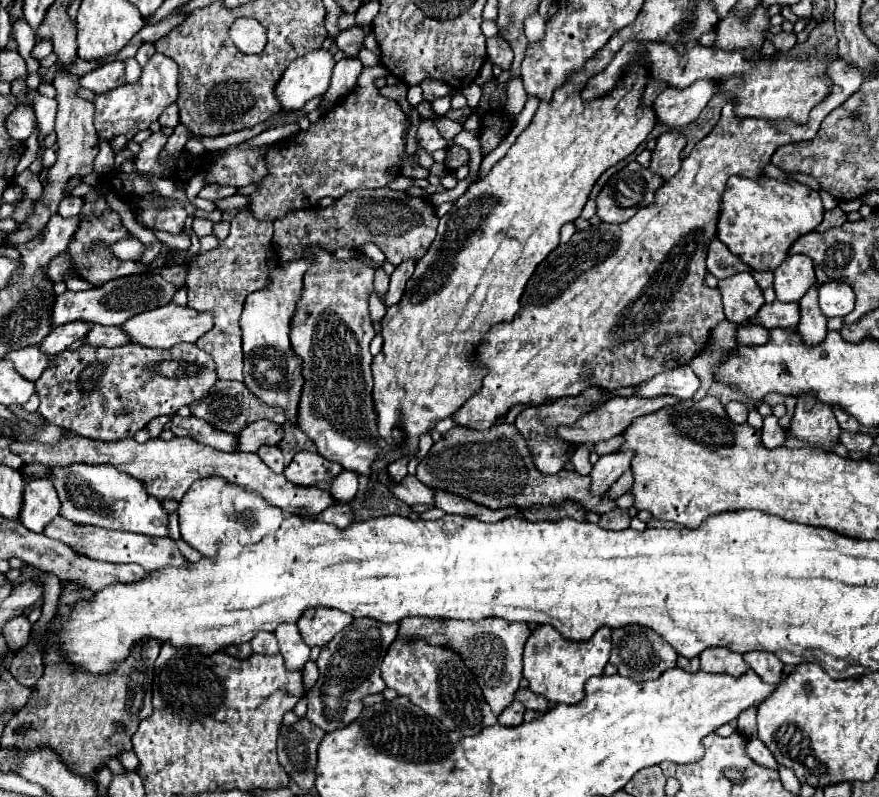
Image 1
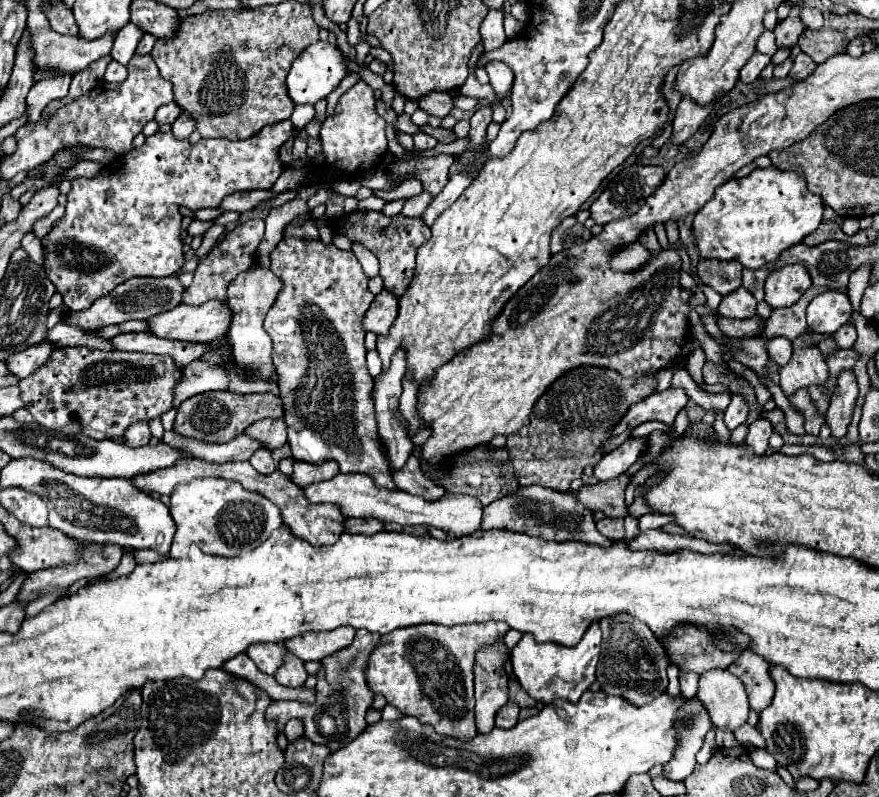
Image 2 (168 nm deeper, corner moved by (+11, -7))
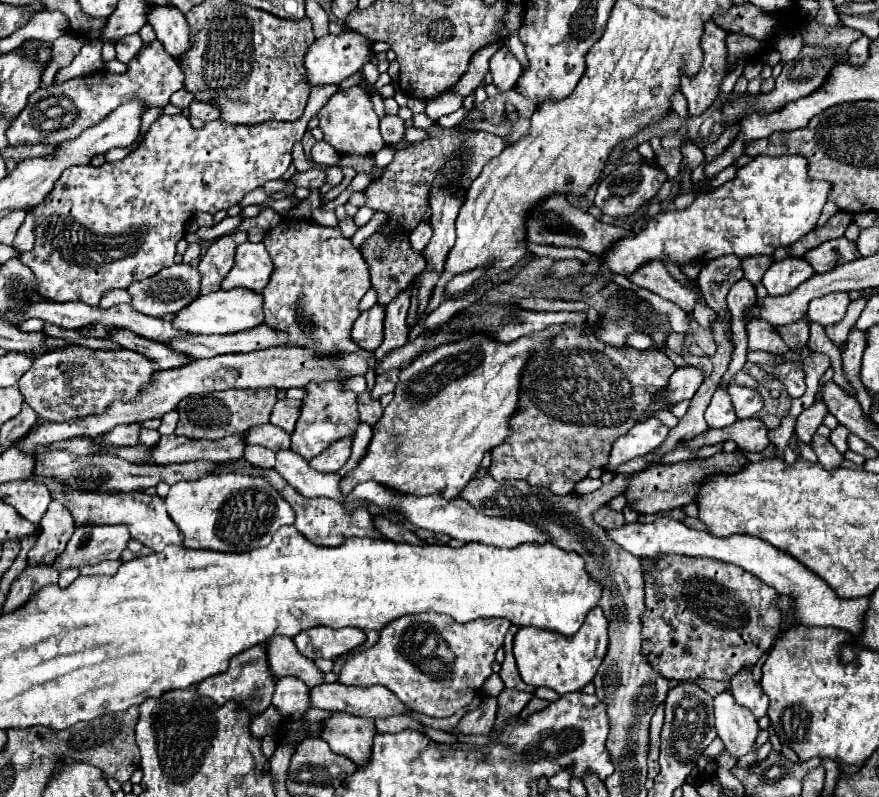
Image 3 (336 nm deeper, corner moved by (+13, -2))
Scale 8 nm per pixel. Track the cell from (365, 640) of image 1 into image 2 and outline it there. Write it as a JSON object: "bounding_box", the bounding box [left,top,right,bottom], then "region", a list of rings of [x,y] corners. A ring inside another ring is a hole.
{"bounding_box":[268,630,380,752],"region":[[[356,630],[356,636],[350,646],[326,656],[320,660],[322,670],[316,674],[316,700],[312,704],[298,702],[298,700],[276,700],[268,708],[268,720],[278,720],[278,730],[288,720],[298,718],[304,724],[304,734],[314,740],[316,744],[328,746],[332,752],[342,748],[342,744],[348,744],[366,728],[364,714],[374,702],[374,694],[366,684],[366,662],[372,654],[372,648],[378,644],[380,634],[378,632],[366,632]]]}

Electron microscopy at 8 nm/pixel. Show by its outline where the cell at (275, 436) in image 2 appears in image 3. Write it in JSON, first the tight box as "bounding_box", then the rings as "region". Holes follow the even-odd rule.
{"bounding_box":[270,399,302,433],"region":[[[282,399],[282,401],[278,401],[274,405],[270,423],[272,425],[280,425],[284,431],[292,433],[294,425],[298,421],[298,415],[300,415],[300,407],[302,407],[302,403],[296,401],[296,399]]]}

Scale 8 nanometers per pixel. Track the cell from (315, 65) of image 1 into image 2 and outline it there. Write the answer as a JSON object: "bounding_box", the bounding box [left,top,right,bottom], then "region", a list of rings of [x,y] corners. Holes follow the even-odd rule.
{"bounding_box":[286,42,346,104],"region":[[[316,42],[308,46],[294,62],[286,76],[288,96],[294,104],[316,104],[320,98],[326,98],[346,76],[346,66],[342,62],[342,54],[330,42]]]}

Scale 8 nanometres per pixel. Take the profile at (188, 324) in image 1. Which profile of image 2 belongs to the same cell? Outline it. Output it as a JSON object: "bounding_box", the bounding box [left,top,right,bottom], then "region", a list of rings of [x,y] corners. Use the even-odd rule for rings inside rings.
{"bounding_box":[148,302,230,342],"region":[[[206,302],[202,306],[186,306],[186,304],[178,304],[176,308],[162,312],[158,316],[152,316],[148,322],[148,332],[158,336],[158,338],[166,338],[166,340],[178,340],[178,342],[212,342],[220,336],[224,336],[228,332],[228,324],[230,324],[230,308],[222,302]]]}

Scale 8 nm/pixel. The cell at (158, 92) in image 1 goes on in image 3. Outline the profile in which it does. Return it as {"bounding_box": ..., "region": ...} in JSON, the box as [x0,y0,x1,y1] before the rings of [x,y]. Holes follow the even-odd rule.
{"bounding_box":[8,39,184,145],"region":[[[154,39],[152,43],[146,43],[136,57],[128,63],[128,71],[124,75],[98,71],[86,77],[70,79],[62,85],[50,85],[48,89],[38,89],[28,97],[28,103],[24,111],[18,115],[18,119],[8,127],[8,141],[10,143],[52,143],[58,145],[62,141],[76,139],[84,129],[94,127],[100,123],[108,113],[112,113],[118,105],[126,103],[128,99],[140,99],[146,107],[164,107],[170,103],[170,95],[184,87],[184,73],[180,69],[180,63],[172,59],[160,47],[160,41]],[[50,97],[66,97],[72,101],[76,111],[50,111]]]}

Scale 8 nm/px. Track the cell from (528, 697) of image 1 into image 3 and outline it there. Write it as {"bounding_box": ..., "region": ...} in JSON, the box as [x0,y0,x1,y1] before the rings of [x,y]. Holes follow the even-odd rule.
{"bounding_box":[500,625,534,691],"region":[[[512,625],[512,627],[508,629],[508,633],[506,633],[506,643],[504,643],[506,659],[504,659],[504,663],[502,663],[500,677],[502,677],[502,681],[504,681],[506,687],[518,689],[518,691],[534,691],[534,687],[528,687],[528,685],[522,681],[522,677],[520,677],[520,673],[518,673],[518,669],[516,669],[516,661],[514,661],[514,655],[512,655],[512,641],[514,641],[516,631],[518,631],[518,627]]]}

